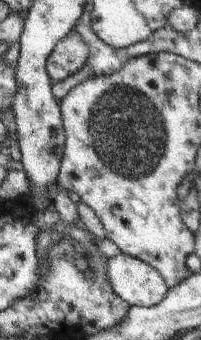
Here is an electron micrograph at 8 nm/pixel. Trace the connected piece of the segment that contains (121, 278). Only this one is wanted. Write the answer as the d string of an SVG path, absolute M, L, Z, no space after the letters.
M123 253L109 257L107 264L112 289L130 307L152 307L165 298L167 283L150 264Z

